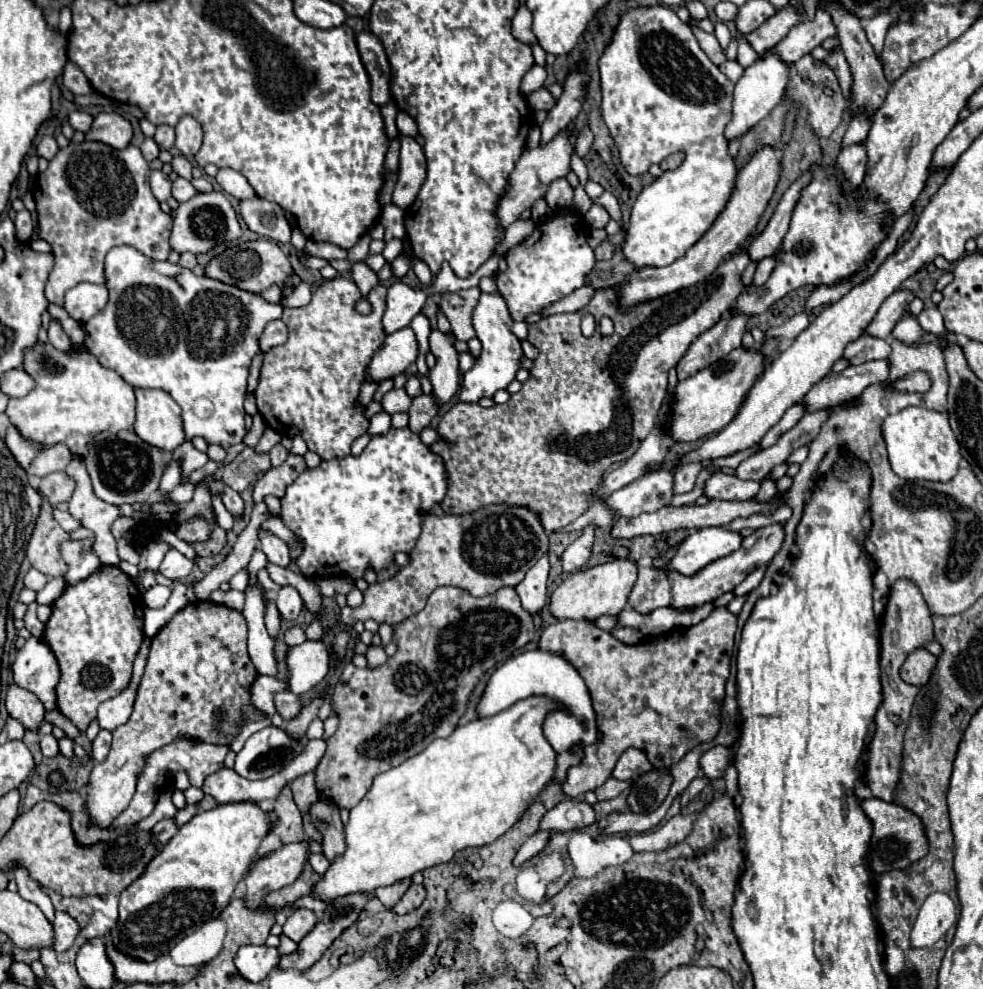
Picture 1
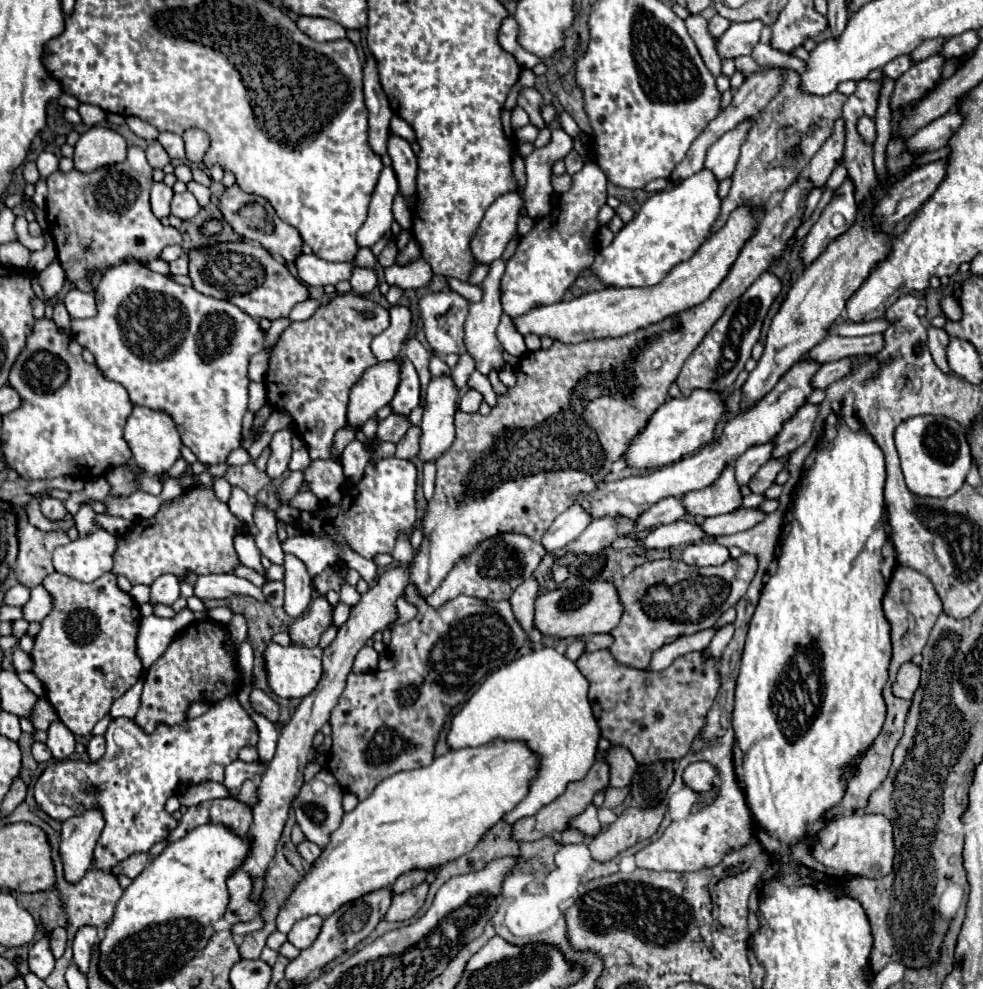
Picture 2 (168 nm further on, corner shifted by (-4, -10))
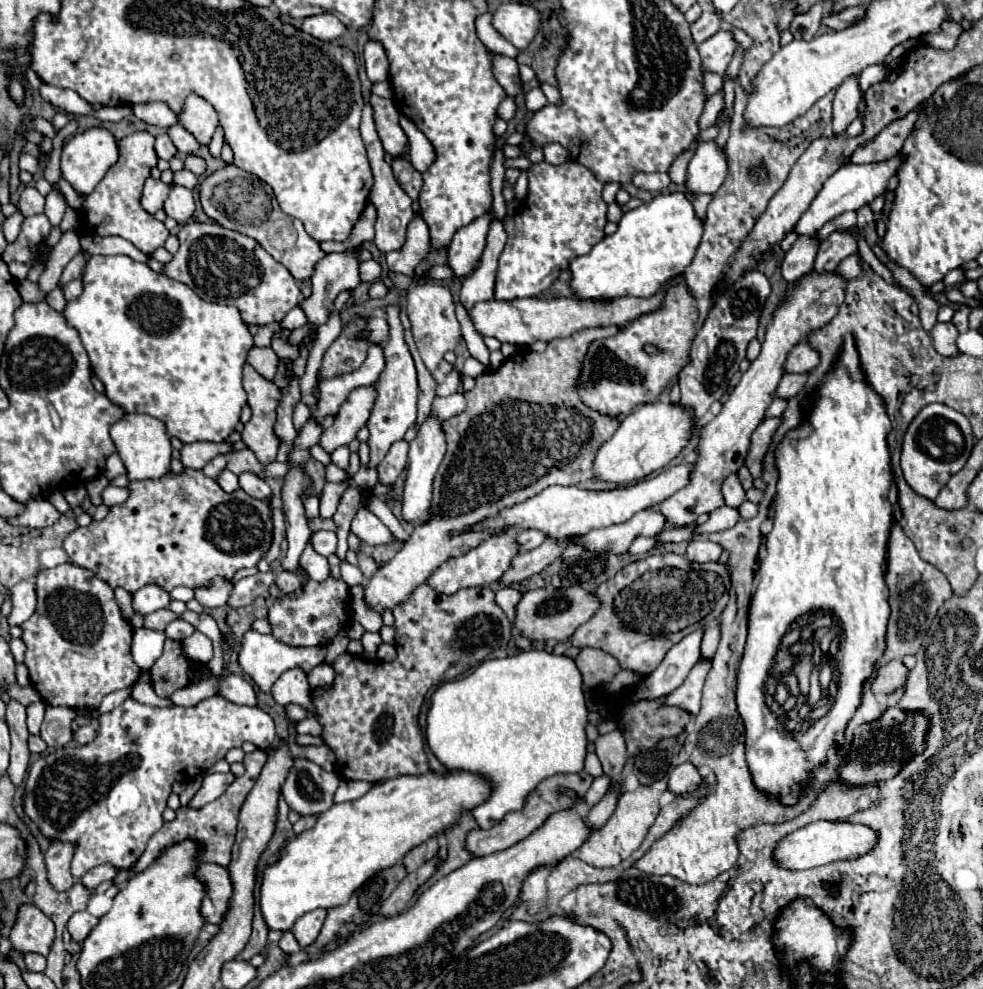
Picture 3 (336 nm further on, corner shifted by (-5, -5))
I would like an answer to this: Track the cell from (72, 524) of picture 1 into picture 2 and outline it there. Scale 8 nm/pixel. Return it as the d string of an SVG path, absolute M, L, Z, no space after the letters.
M36 495L28 504L26 504L26 514L28 514L28 522L32 526L36 526L38 530L68 530L68 522L52 522L48 518L42 516L40 509L41 496Z

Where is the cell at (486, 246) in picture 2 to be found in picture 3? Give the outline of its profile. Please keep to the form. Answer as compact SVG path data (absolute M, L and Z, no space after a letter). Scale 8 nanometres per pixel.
M485 213L477 217L473 223L461 227L453 235L453 241L447 249L447 265L451 265L455 275L465 277L477 267L487 245L487 233L489 233L491 221L493 221L493 215Z

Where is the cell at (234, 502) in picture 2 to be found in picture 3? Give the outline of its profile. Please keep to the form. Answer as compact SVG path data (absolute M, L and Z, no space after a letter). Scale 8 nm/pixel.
M227 469L219 475L217 483L219 483L219 487L221 487L225 493L233 493L233 491L239 489L239 479L237 479L237 475L233 475L233 473L227 471Z

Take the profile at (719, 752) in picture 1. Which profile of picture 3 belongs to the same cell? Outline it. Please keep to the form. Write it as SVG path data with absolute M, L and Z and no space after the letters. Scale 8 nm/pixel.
M681 763L673 769L673 773L669 777L669 791L675 791L679 795L693 793L701 785L701 781L703 781L703 777L693 763Z

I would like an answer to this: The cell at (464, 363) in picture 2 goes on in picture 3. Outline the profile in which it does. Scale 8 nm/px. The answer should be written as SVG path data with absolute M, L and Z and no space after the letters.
M453 369L439 385L437 385L437 395L445 397L445 395L453 395L457 393L457 387L461 383L461 373L457 369Z

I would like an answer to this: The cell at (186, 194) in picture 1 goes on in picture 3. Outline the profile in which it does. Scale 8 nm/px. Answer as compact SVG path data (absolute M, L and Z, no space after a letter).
M175 185L165 201L165 213L169 217L173 217L177 223L187 223L195 211L195 199L193 193L185 187Z

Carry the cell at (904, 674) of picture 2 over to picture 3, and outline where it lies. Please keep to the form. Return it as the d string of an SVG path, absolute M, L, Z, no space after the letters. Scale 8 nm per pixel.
M895 659L891 663L887 663L885 667L879 669L875 681L873 681L873 693L893 693L895 689L903 687L907 683L907 675L909 669L903 665L903 661Z

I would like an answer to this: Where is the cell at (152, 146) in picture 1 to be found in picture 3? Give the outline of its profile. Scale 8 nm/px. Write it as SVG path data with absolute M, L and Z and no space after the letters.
M163 133L163 135L157 135L157 139L155 139L155 153L157 153L159 159L167 159L169 161L171 157L175 157L177 149L171 143L171 139Z

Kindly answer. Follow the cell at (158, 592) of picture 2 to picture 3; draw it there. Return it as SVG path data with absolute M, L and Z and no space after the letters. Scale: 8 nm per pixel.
M145 585L133 595L133 609L137 613L147 615L147 613L153 613L153 611L169 607L169 601L171 601L169 591L165 591L159 585Z

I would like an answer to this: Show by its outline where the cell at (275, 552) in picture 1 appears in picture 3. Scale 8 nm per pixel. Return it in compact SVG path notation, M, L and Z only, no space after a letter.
M241 473L239 475L239 485L253 499L259 499L259 501L265 501L265 503L271 503L271 499L273 499L271 487L261 477L257 477L253 473Z

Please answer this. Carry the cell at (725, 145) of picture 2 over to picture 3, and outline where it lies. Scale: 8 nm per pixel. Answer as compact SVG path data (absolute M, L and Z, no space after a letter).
M711 139L711 141L705 141L697 147L697 151L689 163L689 169L687 169L687 183L685 185L695 195L715 193L723 185L727 171L729 171L727 155Z

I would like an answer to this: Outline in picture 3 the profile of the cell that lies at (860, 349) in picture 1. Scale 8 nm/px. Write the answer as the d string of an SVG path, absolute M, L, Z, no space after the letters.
M785 373L779 387L777 387L777 397L793 397L797 395L807 381L807 373Z

